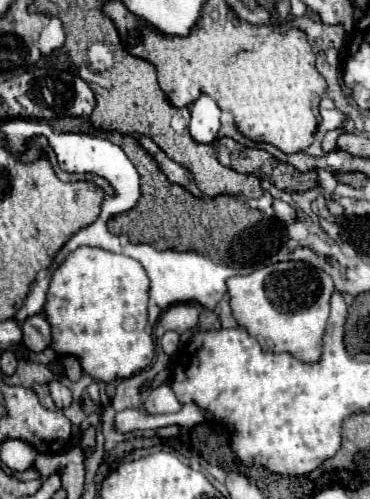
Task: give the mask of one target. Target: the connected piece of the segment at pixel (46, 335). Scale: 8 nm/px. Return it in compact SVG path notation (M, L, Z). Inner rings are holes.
M42 314L30 316L22 322L24 344L32 352L42 352L52 344L52 328Z

